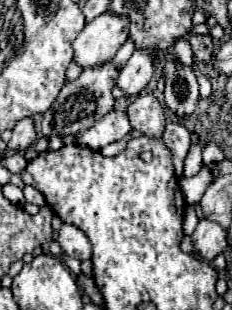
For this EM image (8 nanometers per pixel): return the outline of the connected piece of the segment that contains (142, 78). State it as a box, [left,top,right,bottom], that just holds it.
[117,49,153,97]

